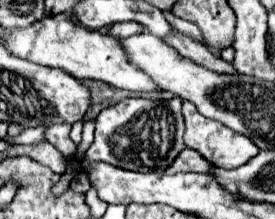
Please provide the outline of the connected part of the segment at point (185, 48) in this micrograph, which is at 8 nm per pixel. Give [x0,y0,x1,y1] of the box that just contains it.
[164,32,236,74]

